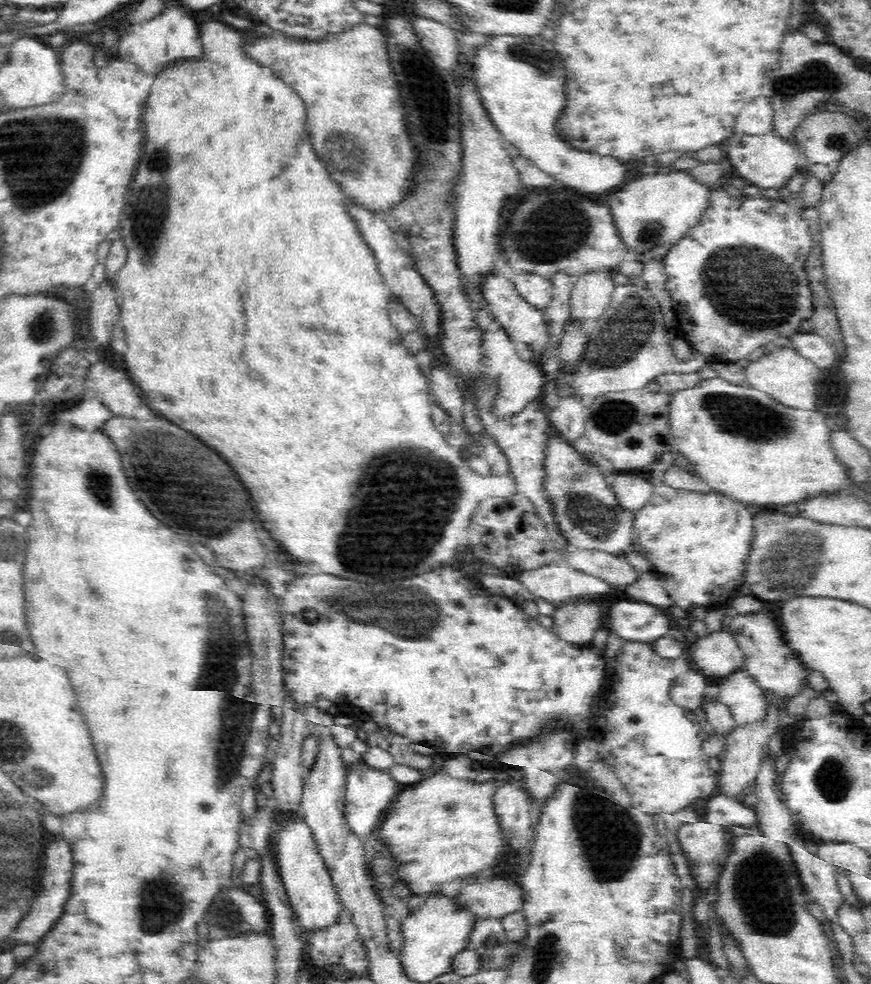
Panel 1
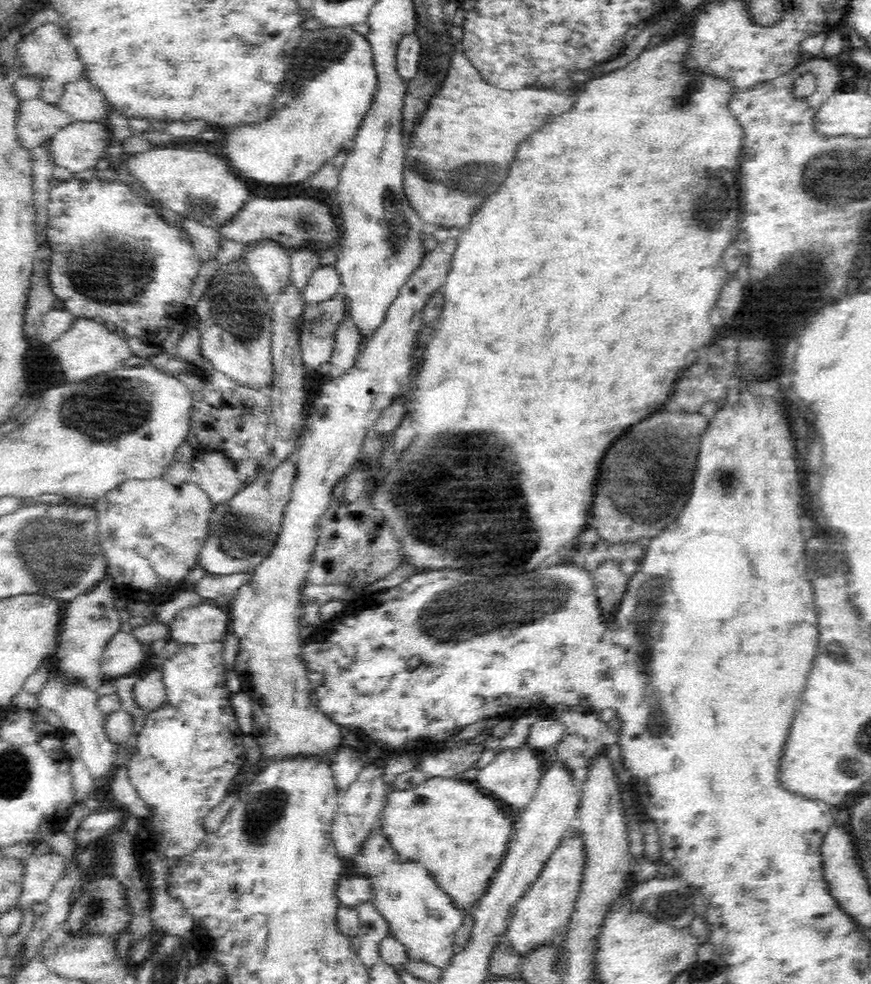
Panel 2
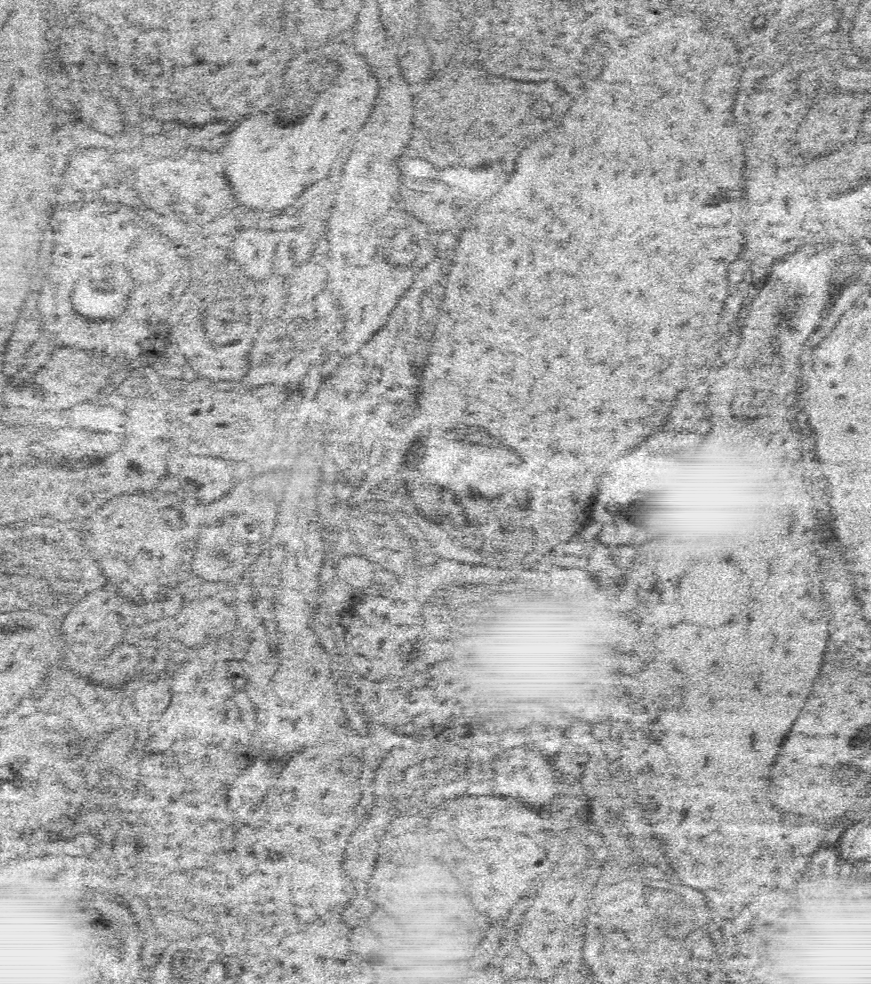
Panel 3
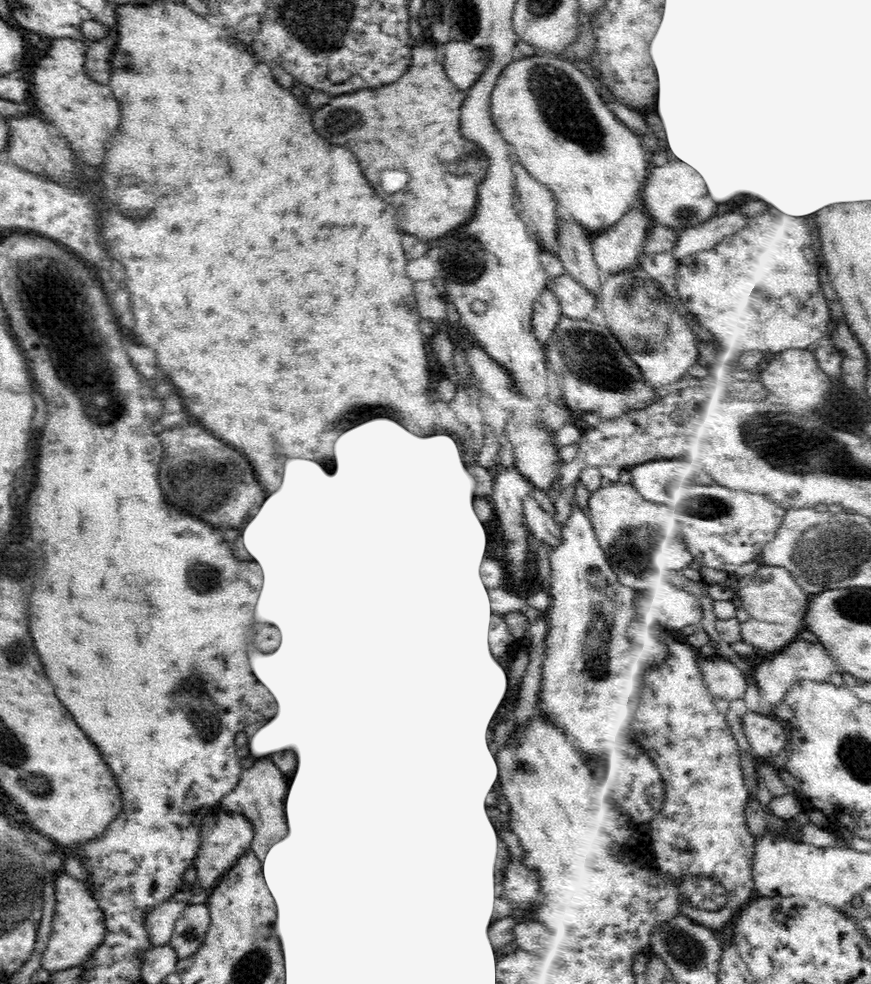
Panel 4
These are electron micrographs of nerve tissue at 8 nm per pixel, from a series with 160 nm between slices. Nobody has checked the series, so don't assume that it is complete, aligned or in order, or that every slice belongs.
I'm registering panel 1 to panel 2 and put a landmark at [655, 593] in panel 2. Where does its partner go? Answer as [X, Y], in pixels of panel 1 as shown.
[201, 590]

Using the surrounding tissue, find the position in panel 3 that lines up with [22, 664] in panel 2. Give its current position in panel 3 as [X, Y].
[25, 672]

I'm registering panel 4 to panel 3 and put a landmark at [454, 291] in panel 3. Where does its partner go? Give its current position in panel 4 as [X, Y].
[411, 290]

